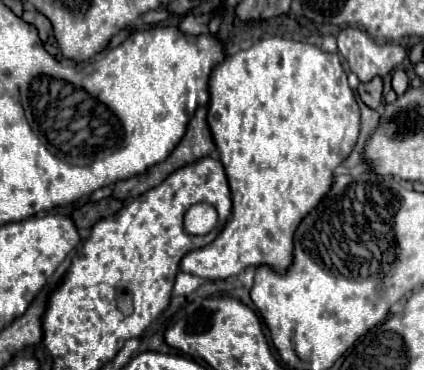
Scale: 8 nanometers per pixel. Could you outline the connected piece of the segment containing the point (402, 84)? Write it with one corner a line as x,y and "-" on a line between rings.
396,69
396,73
392,75
392,89
398,95
402,95
408,89
408,77
406,77
406,73
402,69

